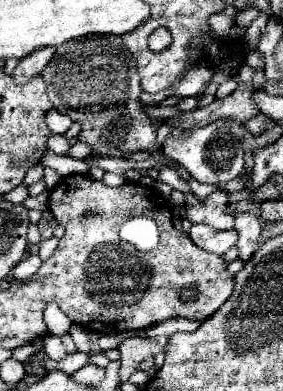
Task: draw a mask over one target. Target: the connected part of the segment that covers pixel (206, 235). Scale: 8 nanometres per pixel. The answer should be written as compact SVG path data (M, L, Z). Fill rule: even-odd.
M195 224L189 230L189 238L203 250L213 252L213 254L225 254L227 250L231 250L237 244L237 236L235 230L213 230L207 228L203 224Z

